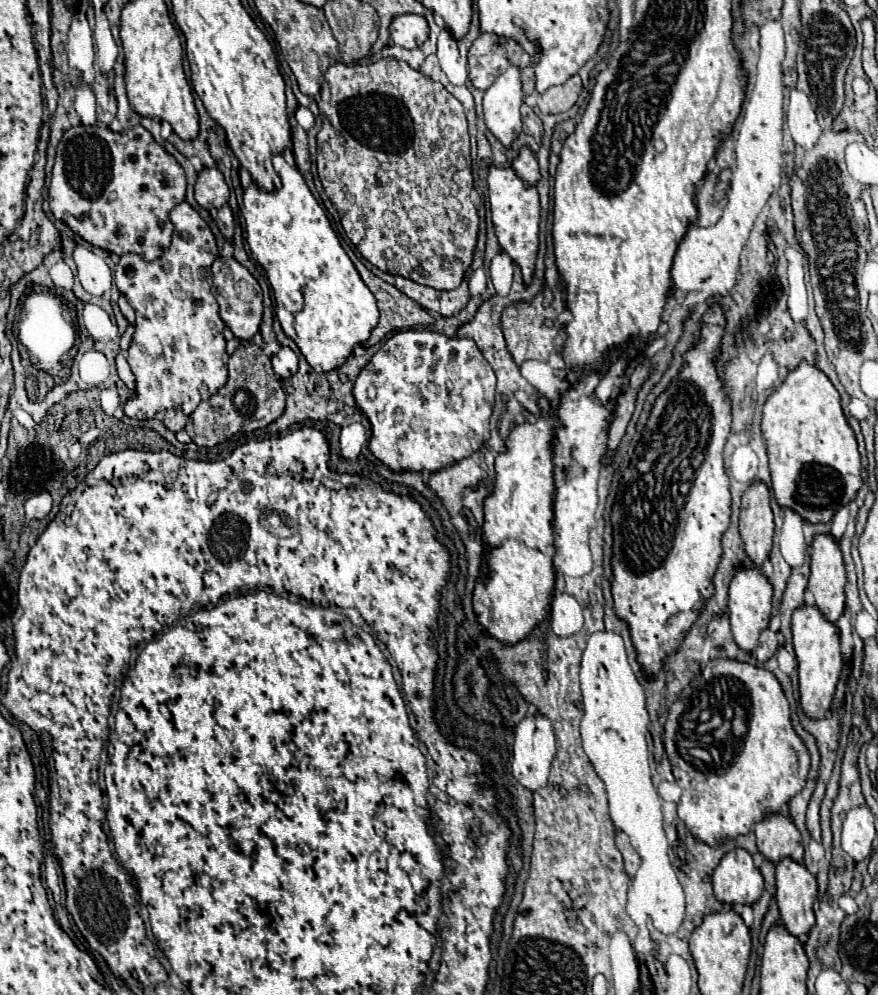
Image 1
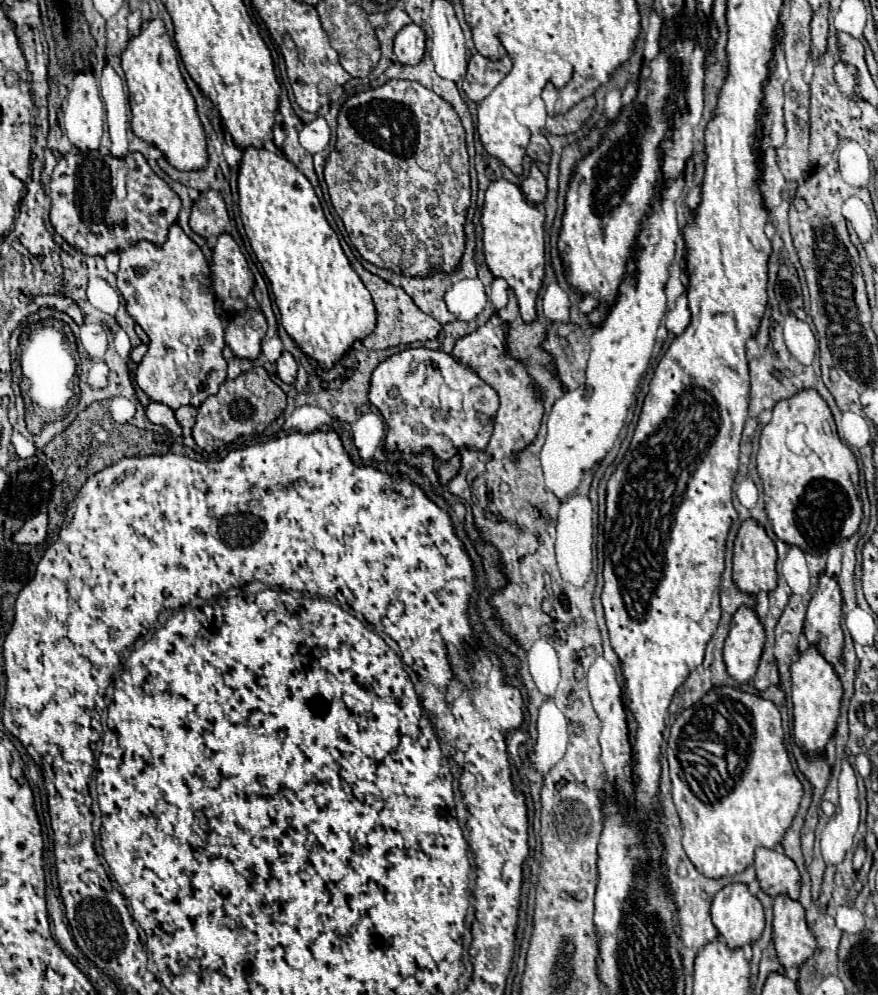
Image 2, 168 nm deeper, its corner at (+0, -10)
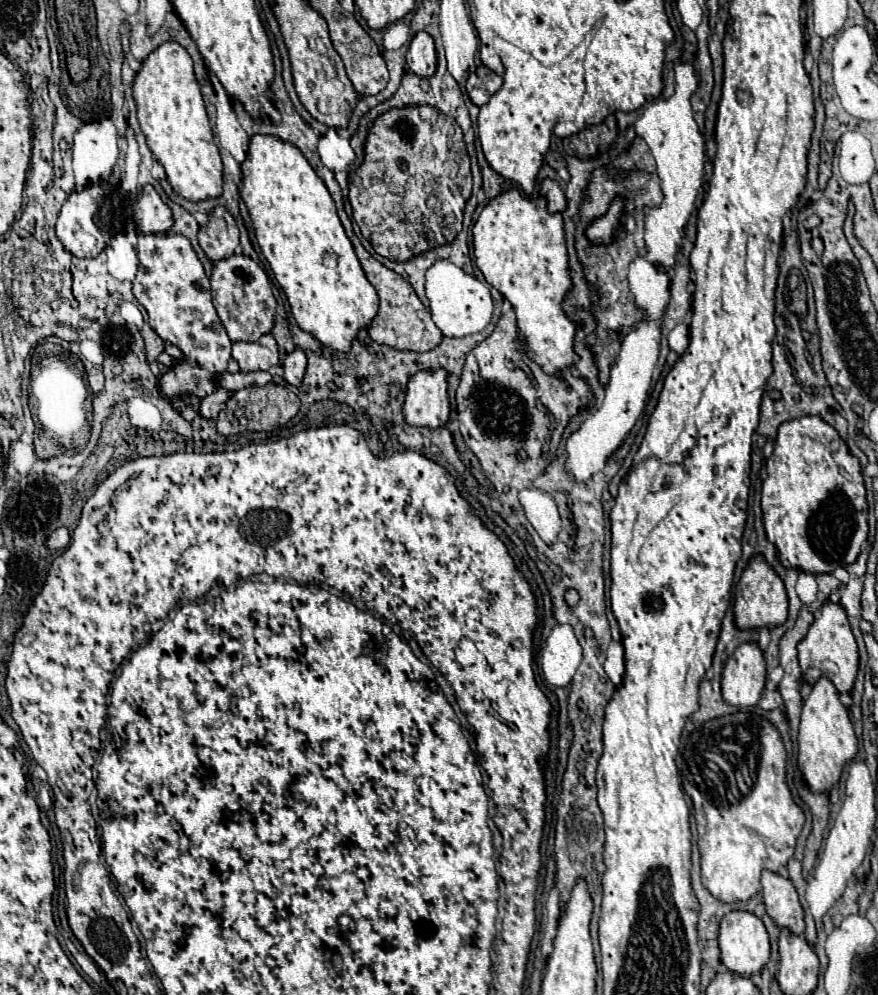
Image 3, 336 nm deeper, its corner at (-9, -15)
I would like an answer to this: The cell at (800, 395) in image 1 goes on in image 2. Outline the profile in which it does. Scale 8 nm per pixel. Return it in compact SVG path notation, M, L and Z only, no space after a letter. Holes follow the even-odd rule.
M802 390L788 400L774 406L772 420L760 434L758 474L762 480L766 502L766 516L774 534L790 544L800 546L808 554L826 554L836 542L848 540L858 532L862 520L862 502L858 498L858 466L852 450L838 438L830 408L814 390Z

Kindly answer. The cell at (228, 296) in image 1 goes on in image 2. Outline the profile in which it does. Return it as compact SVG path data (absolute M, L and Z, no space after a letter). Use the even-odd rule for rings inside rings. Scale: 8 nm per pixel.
M248 308L234 316L224 330L224 342L238 358L256 360L260 356L260 344L266 334L266 318L260 310Z

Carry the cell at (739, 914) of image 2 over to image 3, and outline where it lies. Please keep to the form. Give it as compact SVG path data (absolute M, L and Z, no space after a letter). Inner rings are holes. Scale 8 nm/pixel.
M729 911L719 925L719 949L723 965L739 975L751 977L769 961L769 935L763 921L749 911Z

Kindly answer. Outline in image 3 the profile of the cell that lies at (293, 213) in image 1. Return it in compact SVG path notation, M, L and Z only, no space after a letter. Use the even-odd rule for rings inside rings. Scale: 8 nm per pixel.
M269 135L251 137L247 159L241 165L241 171L241 199L249 209L259 249L269 261L281 289L285 291L297 325L319 339L325 347L347 353L359 331L367 329L369 323L377 317L379 299L375 287L365 279L365 273L361 271L353 245L345 235L345 229L337 217L335 203L325 183L317 177L317 173L297 147Z

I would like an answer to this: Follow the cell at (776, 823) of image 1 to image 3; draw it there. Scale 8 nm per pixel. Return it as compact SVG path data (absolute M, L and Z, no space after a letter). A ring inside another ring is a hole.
M763 871L763 903L767 913L775 919L779 927L789 927L793 933L803 935L803 907L799 901L799 893L789 877L783 877L775 871Z

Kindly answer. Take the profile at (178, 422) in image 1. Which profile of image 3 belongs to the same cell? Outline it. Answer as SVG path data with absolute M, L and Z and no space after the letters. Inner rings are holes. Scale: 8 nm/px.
M221 387L221 391L209 395L209 397L205 397L205 399L201 401L201 405L199 405L199 415L201 415L203 419L215 419L215 417L219 415L219 411L225 409L225 403L227 403L229 397L231 397L231 391L227 391L227 389Z

